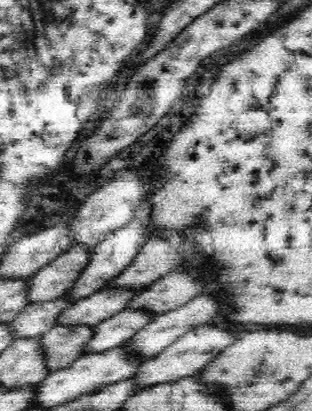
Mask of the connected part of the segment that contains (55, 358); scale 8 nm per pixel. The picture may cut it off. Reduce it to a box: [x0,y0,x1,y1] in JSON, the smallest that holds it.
[40,324,92,372]

